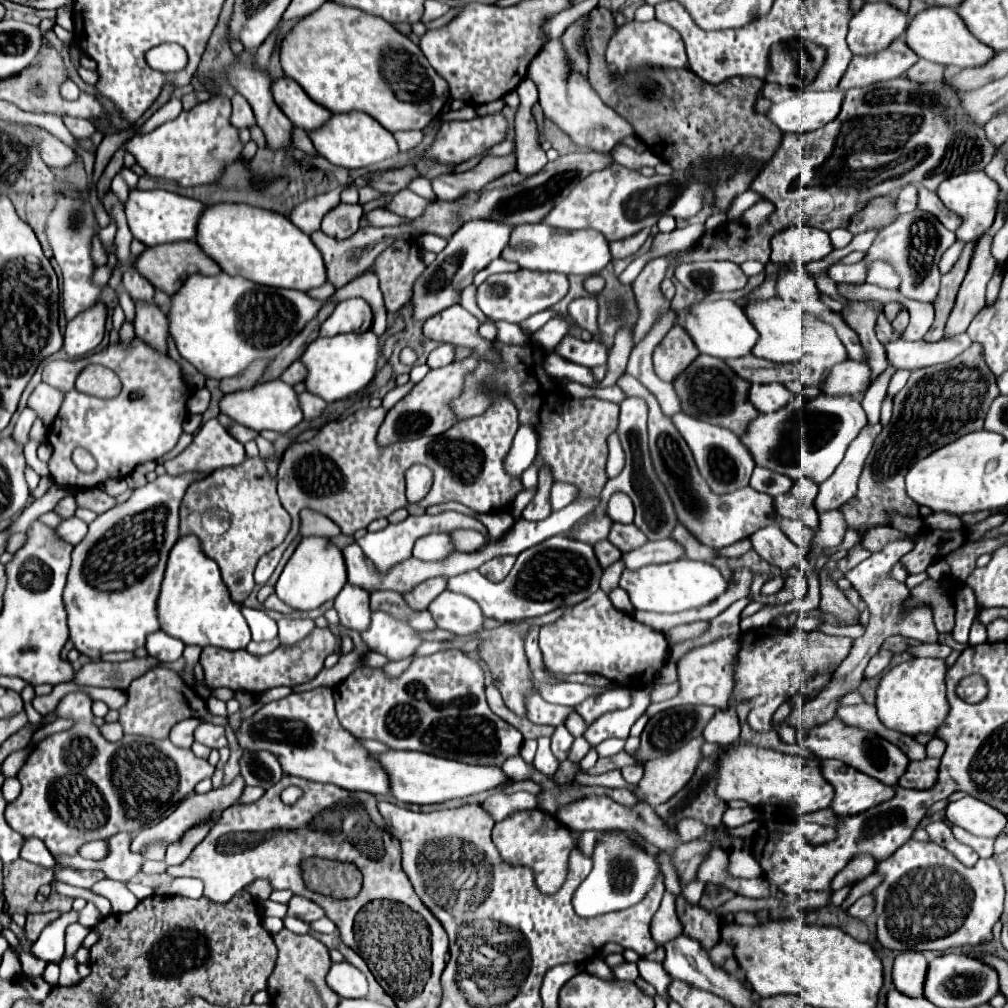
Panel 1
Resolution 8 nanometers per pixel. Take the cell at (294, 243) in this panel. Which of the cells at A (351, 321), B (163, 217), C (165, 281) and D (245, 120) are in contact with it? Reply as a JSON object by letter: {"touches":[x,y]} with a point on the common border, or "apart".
{"A":"apart","B":{"touches":[197,223]},"C":{"touches":[208,255]},"D":"apart"}

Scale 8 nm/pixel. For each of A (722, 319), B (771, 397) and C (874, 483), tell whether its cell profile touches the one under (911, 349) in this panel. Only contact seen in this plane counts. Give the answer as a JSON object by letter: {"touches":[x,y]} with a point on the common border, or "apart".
{"A":"apart","B":"apart","C":{"touches":[942,362]}}

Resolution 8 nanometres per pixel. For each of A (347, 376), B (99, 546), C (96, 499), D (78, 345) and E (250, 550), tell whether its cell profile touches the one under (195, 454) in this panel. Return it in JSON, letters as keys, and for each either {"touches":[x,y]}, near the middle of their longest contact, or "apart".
{"A":"apart","B":{"touches":[185,473]},"C":"apart","D":"apart","E":{"touches":[226,466]}}

